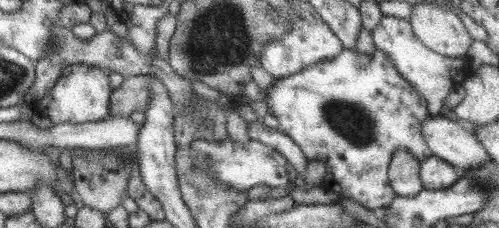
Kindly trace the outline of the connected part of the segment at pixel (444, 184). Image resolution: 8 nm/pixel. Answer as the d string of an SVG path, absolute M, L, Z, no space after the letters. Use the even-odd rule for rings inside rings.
M435 155L420 162L420 178L423 187L437 190L451 187L461 177L461 172L443 158Z

